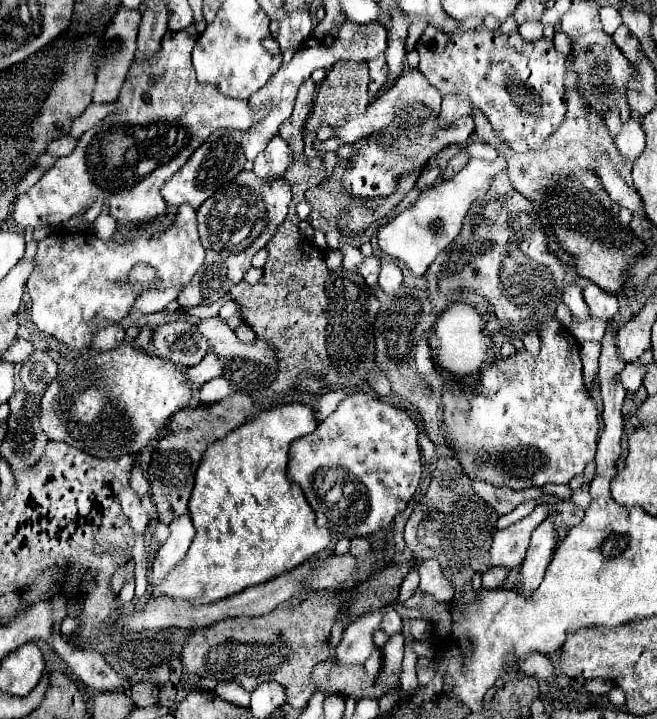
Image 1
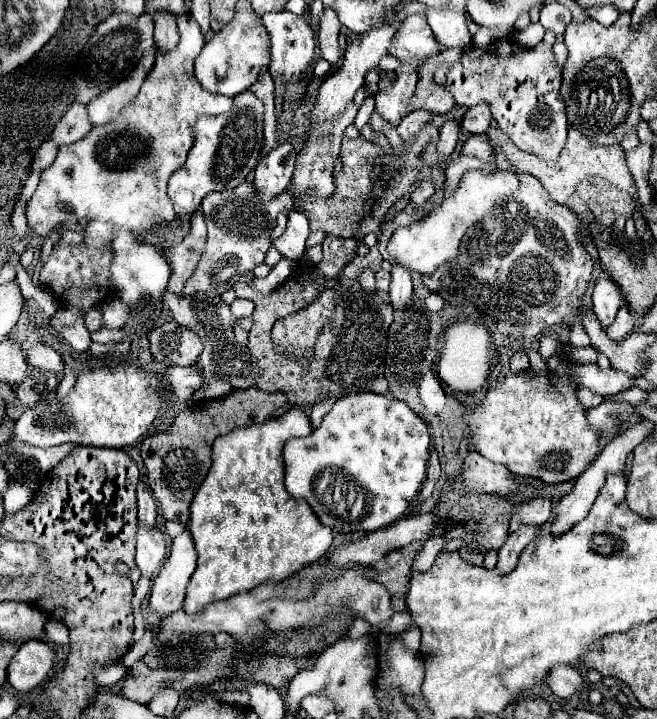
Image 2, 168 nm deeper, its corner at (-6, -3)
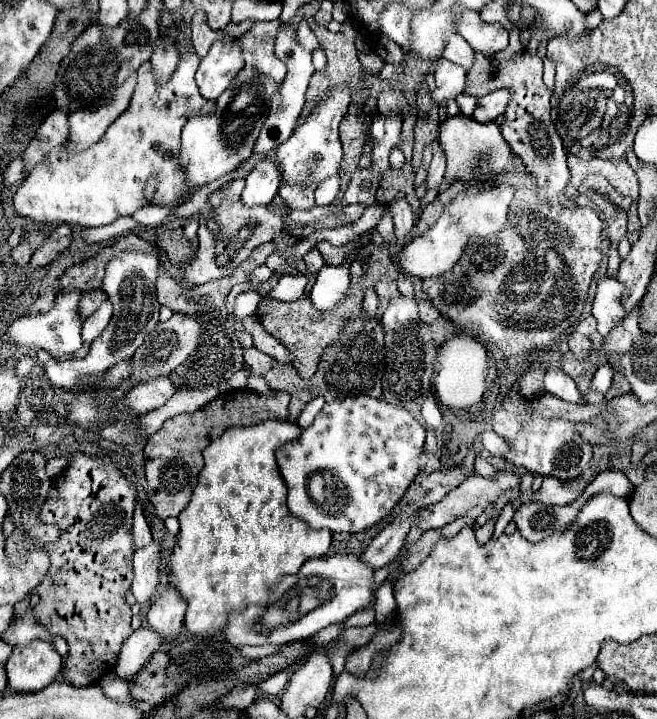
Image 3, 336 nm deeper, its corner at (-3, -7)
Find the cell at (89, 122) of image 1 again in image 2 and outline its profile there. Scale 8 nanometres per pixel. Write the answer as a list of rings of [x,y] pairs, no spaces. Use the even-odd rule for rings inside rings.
[[[74,102],[70,106],[70,110],[62,116],[62,120],[56,124],[50,138],[56,144],[64,146],[64,144],[72,144],[72,142],[82,140],[90,130],[92,130],[92,122],[88,118],[86,106],[80,102]]]

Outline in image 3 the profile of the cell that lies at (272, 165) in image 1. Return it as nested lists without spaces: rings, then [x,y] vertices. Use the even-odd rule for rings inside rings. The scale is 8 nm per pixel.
[[[263,158],[247,176],[241,202],[245,206],[267,206],[277,194],[279,186],[281,186],[281,180],[279,180],[279,170],[275,168],[275,162],[269,158]]]

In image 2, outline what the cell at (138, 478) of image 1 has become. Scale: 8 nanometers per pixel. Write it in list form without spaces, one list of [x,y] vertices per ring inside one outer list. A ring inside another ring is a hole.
[[[144,482],[138,484],[136,494],[138,494],[138,522],[146,524],[146,526],[154,526],[156,516],[158,516],[156,514],[156,502],[154,502],[154,498],[152,498],[152,494]]]

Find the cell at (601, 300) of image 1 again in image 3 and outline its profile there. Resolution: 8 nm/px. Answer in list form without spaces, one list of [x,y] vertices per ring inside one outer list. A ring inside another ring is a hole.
[[[605,278],[597,284],[597,294],[593,300],[593,316],[597,318],[597,330],[601,336],[607,336],[607,332],[617,326],[625,312],[621,306],[621,296],[625,288],[615,278]]]

